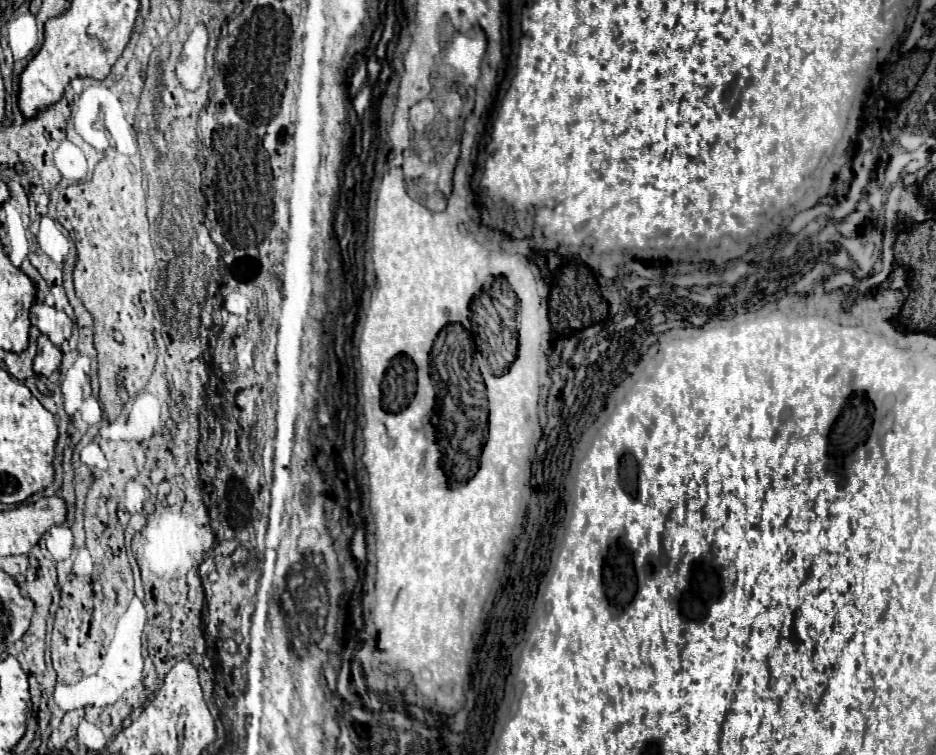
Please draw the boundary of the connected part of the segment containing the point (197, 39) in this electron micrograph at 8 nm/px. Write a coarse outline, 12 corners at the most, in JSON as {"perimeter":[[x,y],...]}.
{"perimeter":[[198,23],[184,43],[176,75],[184,89],[198,89],[204,75],[208,29]]}

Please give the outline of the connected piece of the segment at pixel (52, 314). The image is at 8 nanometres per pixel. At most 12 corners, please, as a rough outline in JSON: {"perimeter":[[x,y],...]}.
{"perimeter":[[44,303],[32,305],[30,321],[60,347],[72,319]]}

